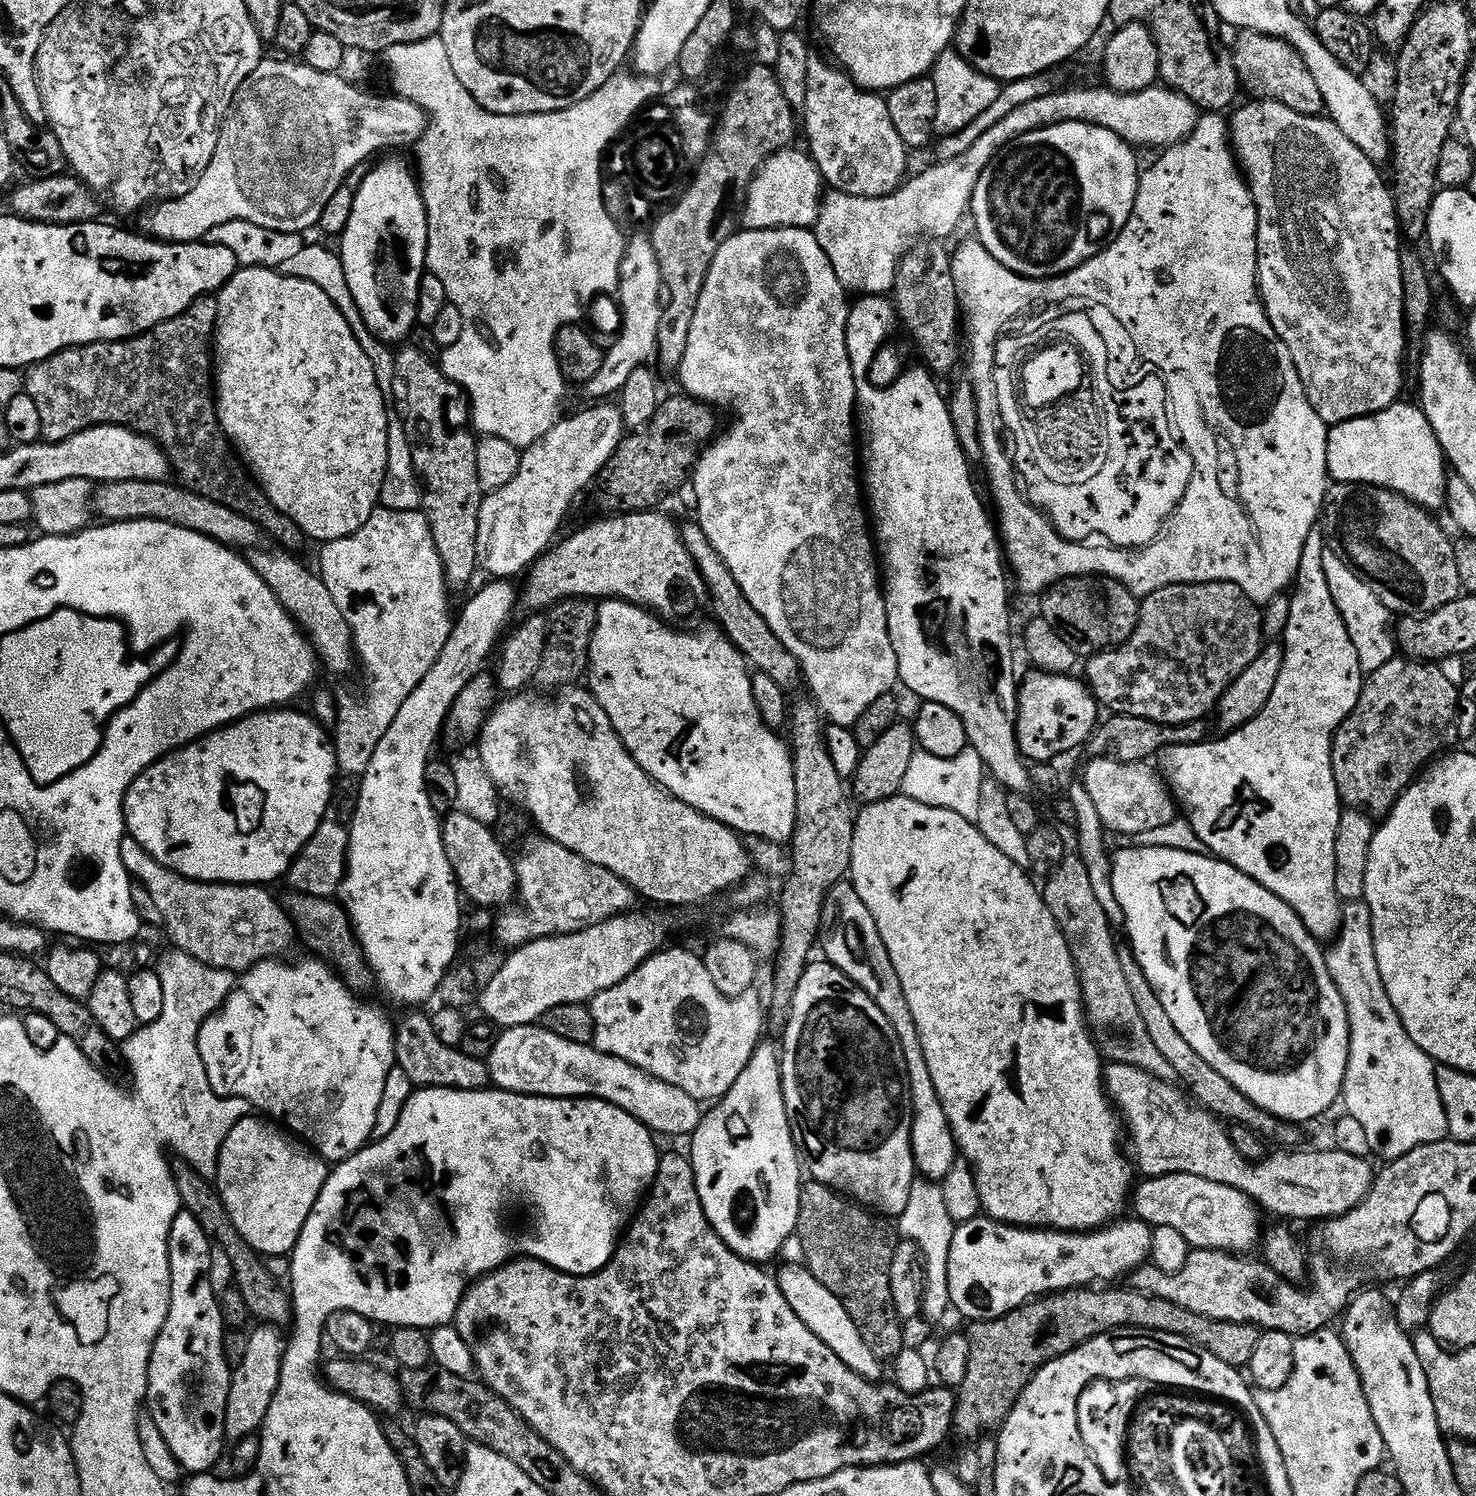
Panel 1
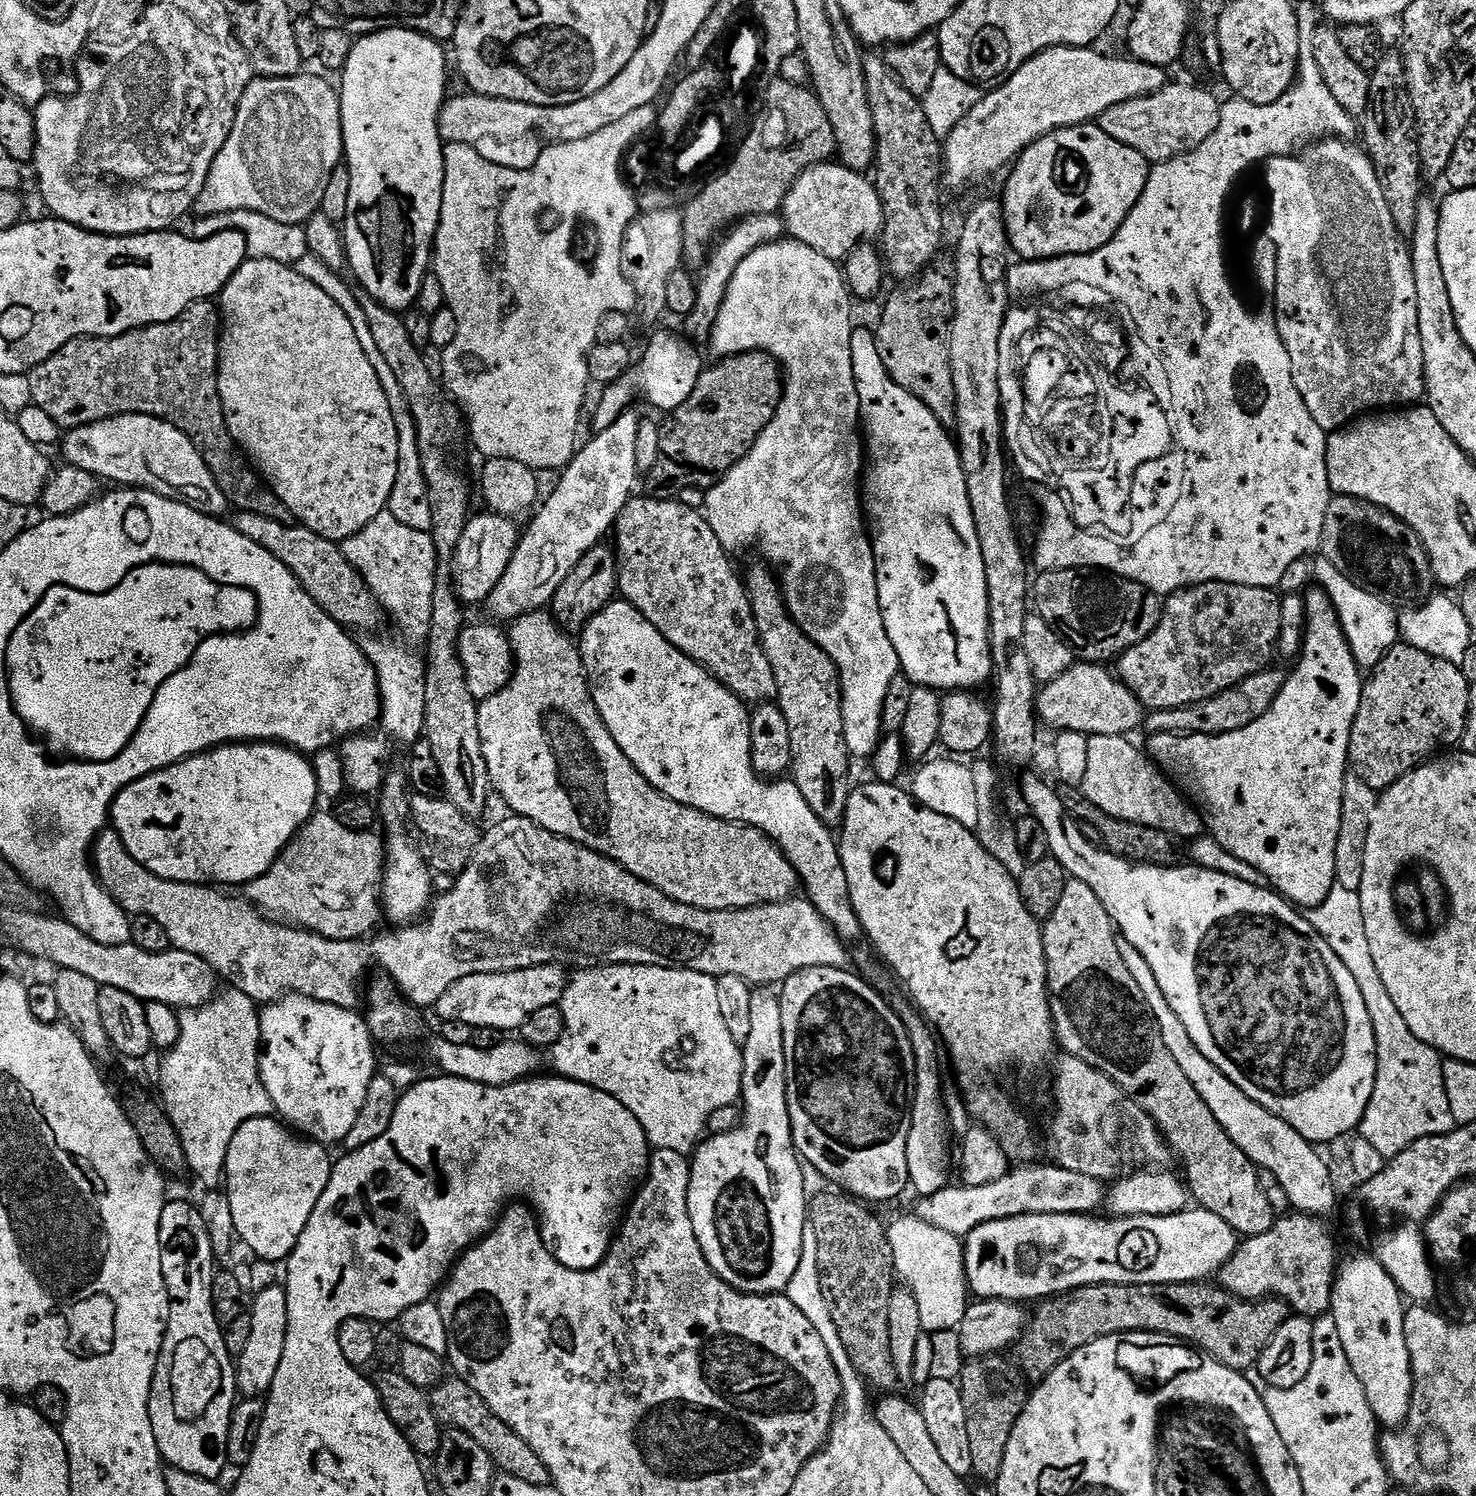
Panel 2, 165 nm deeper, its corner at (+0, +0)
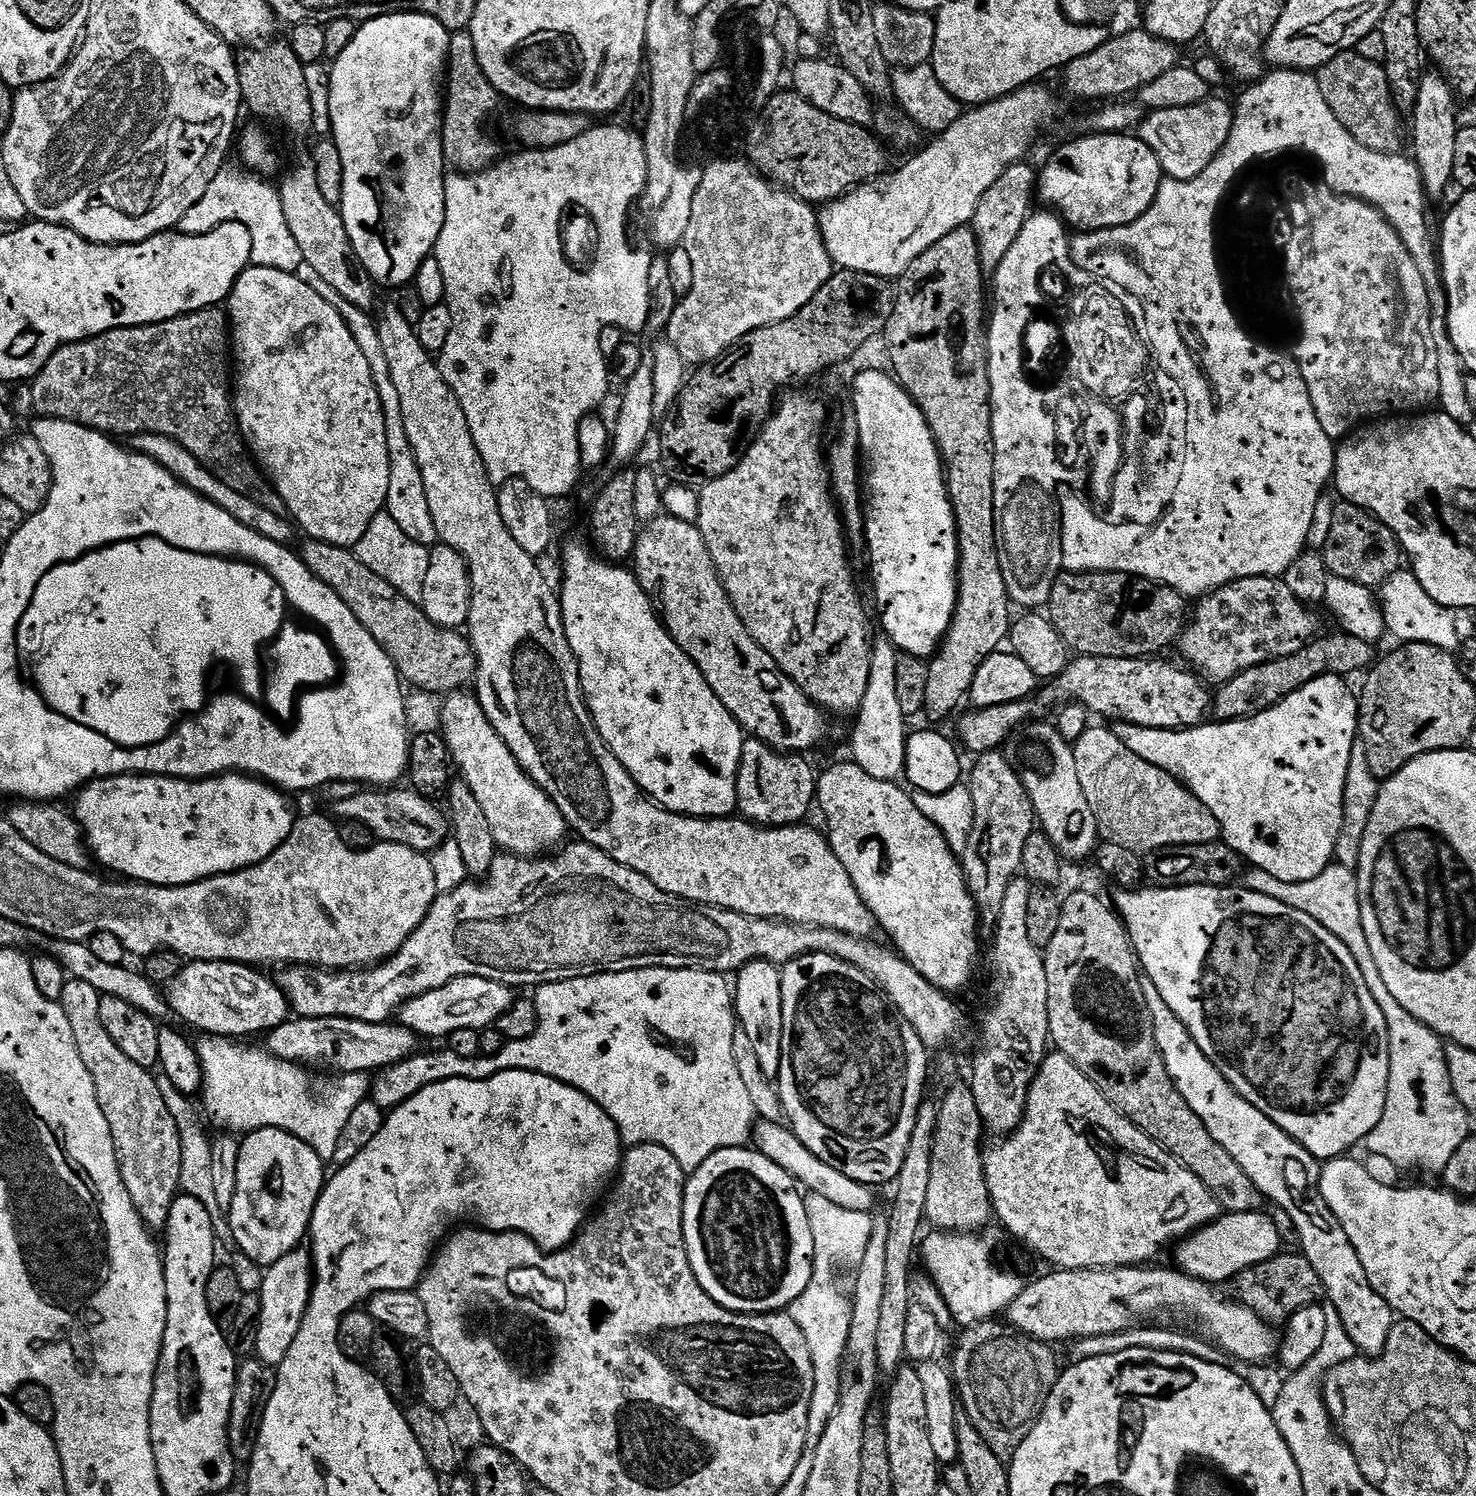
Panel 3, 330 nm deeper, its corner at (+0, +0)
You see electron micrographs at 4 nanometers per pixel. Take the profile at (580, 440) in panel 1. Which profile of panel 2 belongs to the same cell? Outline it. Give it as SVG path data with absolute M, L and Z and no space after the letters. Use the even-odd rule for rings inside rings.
M495 514L473 515L468 525L462 530L462 538L458 538L456 556L452 559L452 574L456 595L460 597L461 604L483 605L492 587L502 578L506 572L506 566L510 566L510 558L516 549L522 535L521 529L516 529L517 521L507 516Z

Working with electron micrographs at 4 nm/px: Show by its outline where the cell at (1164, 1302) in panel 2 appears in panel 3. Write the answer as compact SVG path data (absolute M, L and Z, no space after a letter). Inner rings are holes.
M1281 1254L1239 1272L1230 1284L1230 1288L1236 1291L1235 1299L1273 1326L1283 1326L1290 1317L1298 1314L1298 1310L1321 1303L1325 1294L1322 1278L1318 1278L1318 1270L1310 1266L1303 1254L1295 1255Z

